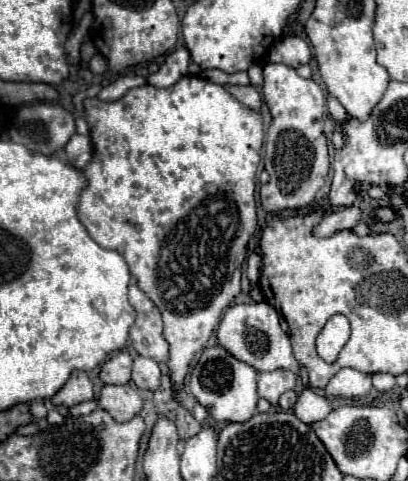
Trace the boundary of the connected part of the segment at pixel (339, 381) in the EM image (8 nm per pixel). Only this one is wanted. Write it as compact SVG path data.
M342 369L326 385L326 395L350 399L350 397L362 397L370 389L372 389L372 381L368 375L364 375L356 369Z

